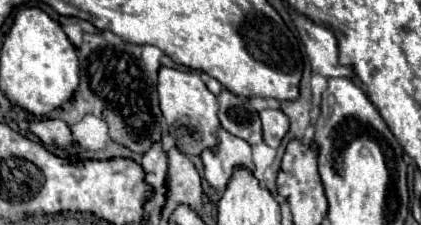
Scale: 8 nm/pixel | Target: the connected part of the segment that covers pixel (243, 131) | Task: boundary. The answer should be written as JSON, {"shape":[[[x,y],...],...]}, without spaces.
{"shape":[[[223,90],[219,94],[219,106],[219,120],[227,132],[237,138],[243,138],[251,146],[263,142],[259,112],[249,104],[247,98]]]}

